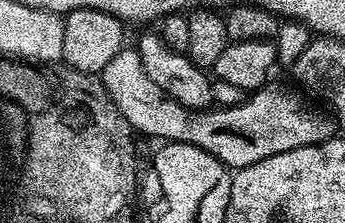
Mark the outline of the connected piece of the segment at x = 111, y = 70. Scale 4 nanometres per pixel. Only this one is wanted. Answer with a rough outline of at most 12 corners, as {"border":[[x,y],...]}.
{"border":[[136,49],[99,72],[138,136],[190,143],[229,169],[263,161],[269,147],[217,139],[217,127],[166,95]]}

